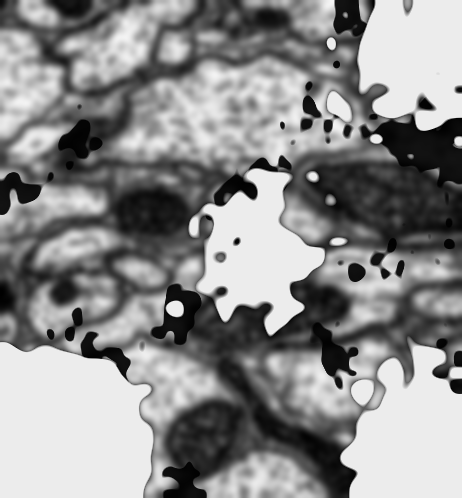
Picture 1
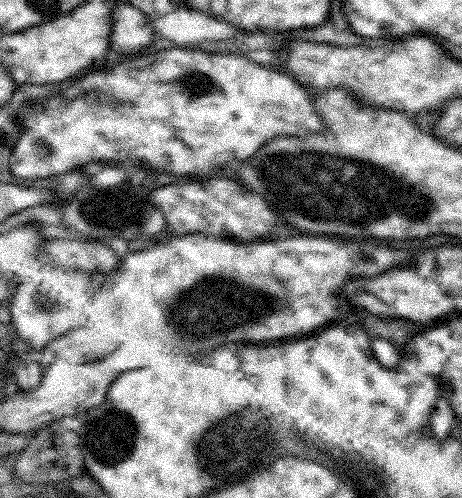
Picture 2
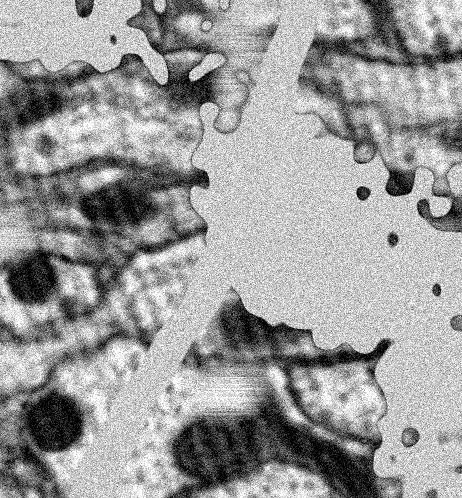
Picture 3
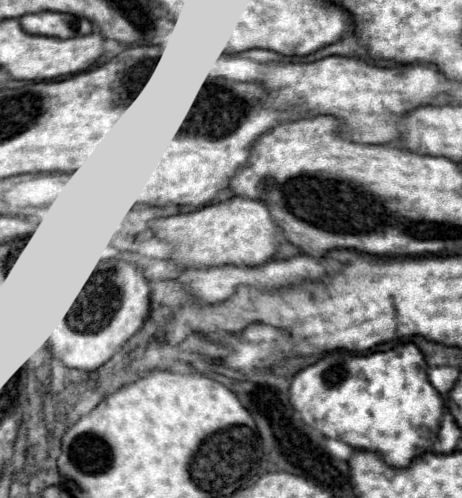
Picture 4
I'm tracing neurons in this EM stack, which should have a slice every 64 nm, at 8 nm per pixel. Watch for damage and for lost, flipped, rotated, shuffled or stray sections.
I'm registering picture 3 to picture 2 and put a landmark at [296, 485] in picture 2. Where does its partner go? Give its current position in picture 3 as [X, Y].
[285, 487]

